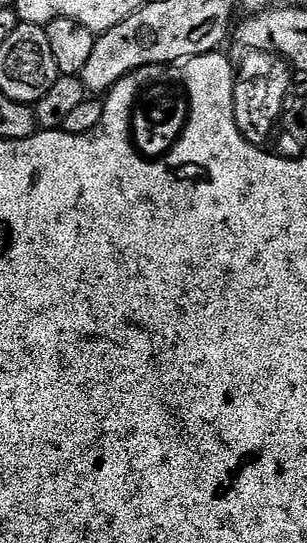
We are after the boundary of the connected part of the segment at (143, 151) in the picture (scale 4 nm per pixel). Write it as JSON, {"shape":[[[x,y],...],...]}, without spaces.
{"shape":[[[157,65],[132,71],[127,78],[132,82],[129,122],[126,124],[127,147],[130,153],[138,153],[143,162],[162,163],[180,147],[180,142],[188,135],[191,126],[192,87],[188,82],[188,71],[183,65]]]}

